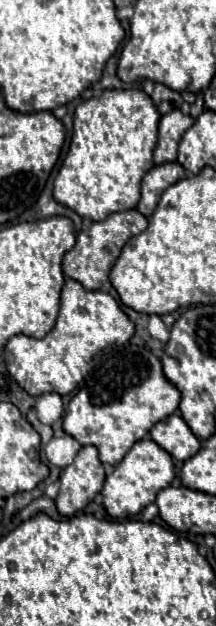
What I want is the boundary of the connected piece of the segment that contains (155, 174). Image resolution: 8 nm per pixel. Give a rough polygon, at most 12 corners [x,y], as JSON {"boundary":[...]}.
{"boundary":[[178,162],[154,166],[136,210],[150,218],[162,192],[186,178]]}

